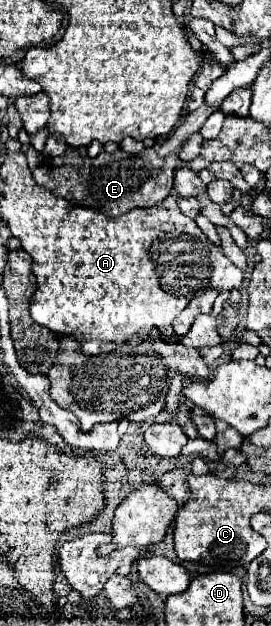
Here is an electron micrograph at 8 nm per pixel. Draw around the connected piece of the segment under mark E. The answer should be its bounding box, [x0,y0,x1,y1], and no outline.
[32,103,218,217]

